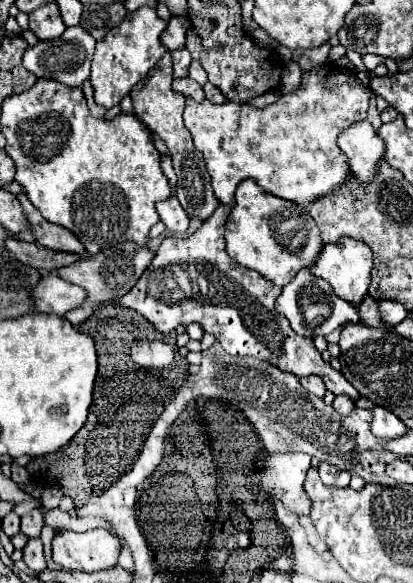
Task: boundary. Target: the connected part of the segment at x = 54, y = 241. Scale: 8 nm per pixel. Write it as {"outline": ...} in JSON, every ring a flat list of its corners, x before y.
{"outline":[[20,193,18,199,20,199,20,203,26,211,26,217,28,217,28,223,32,227,34,235,36,235,36,241,42,247,52,249,52,251,66,251,66,253,74,253,74,255,84,255,86,253,84,245,78,241,78,237,72,231,46,221,40,215,40,211,36,211,36,207,32,207,30,199,24,193]]}

